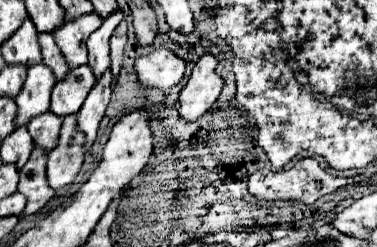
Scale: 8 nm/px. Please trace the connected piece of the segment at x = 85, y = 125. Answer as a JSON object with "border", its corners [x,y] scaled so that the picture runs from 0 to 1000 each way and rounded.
{"border":[[[286,275],[286,291],[276,291],[276,308],[249,340],[244,372],[228,389],[207,453],[207,518],[228,543],[228,591],[239,591],[255,559],[260,502],[292,413],[292,348],[297,348],[297,291]]]}

